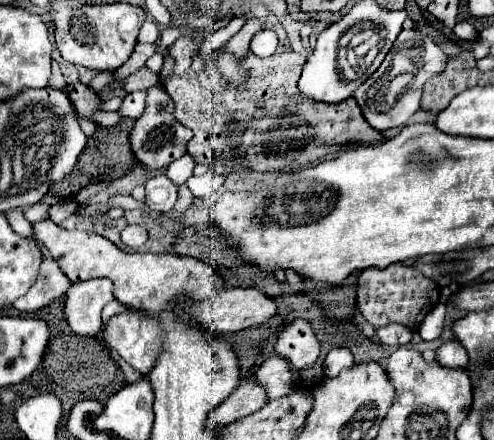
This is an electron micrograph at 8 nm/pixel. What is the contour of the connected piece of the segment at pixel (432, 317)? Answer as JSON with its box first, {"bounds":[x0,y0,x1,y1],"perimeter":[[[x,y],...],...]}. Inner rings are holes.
{"bounds":[418,303,446,341],"perimeter":[[[438,303],[422,321],[422,325],[418,327],[418,333],[424,341],[434,341],[442,335],[444,331],[444,315],[446,315],[446,305]]]}

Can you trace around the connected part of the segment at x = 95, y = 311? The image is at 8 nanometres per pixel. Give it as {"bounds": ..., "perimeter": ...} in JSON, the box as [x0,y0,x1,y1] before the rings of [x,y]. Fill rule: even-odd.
{"bounds":[64,279,112,335],"perimeter":[[[90,279],[74,283],[64,301],[64,313],[70,329],[78,335],[98,335],[102,319],[102,307],[112,301],[112,281],[110,279]]]}

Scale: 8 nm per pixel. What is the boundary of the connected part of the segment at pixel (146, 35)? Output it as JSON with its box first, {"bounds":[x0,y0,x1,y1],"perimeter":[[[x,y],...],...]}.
{"bounds":[138,23,158,43],"perimeter":[[[144,23],[142,29],[140,29],[140,35],[138,35],[138,41],[140,43],[154,43],[156,39],[158,39],[156,23]]]}

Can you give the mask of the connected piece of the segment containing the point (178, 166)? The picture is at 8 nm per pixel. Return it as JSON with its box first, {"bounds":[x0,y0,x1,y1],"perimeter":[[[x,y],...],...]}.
{"bounds":[166,155,196,185],"perimeter":[[[184,155],[184,157],[180,157],[178,161],[174,161],[174,163],[166,169],[166,175],[168,175],[176,185],[184,185],[186,179],[192,175],[194,165],[196,165],[196,161],[194,161],[190,155]]]}

